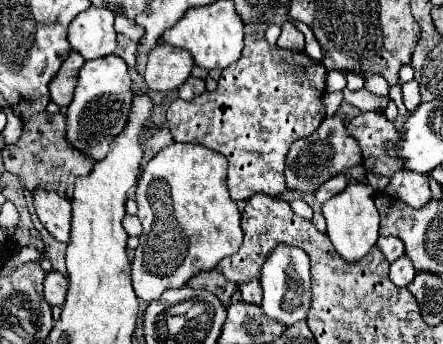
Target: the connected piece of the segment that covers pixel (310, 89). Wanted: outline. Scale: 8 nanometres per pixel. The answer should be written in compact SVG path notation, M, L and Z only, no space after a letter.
M247 34L241 58L227 66L215 92L203 92L195 100L175 100L167 110L167 122L175 142L193 142L221 152L229 160L229 192L233 200L249 200L257 192L279 196L285 190L285 156L291 144L311 136L321 120L321 96L325 92L327 70L301 52L269 46L263 34Z

